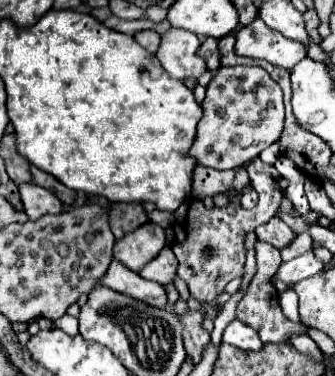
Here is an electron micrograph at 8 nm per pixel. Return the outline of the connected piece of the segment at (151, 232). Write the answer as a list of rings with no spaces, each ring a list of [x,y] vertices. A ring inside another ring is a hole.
[[[148,221],[116,241],[114,259],[124,263],[132,271],[138,271],[160,253],[160,249],[164,247],[164,239],[164,229]]]

